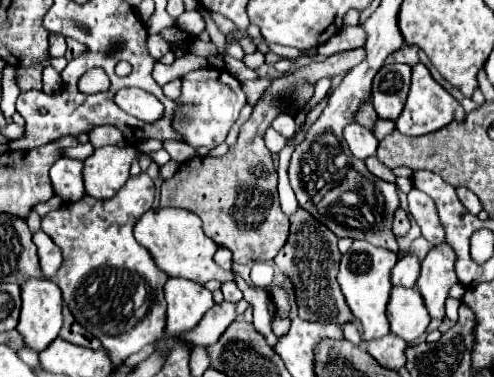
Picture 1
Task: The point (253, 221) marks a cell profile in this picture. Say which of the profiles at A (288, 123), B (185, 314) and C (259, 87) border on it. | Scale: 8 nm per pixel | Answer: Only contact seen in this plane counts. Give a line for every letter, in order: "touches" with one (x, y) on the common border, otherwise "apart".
A: touches (276, 116)
B: apart
C: touches (263, 93)

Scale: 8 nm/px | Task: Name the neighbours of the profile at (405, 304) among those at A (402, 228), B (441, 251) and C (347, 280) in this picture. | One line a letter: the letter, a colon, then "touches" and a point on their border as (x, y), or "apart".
A: apart
B: touches (424, 301)
C: touches (385, 308)

